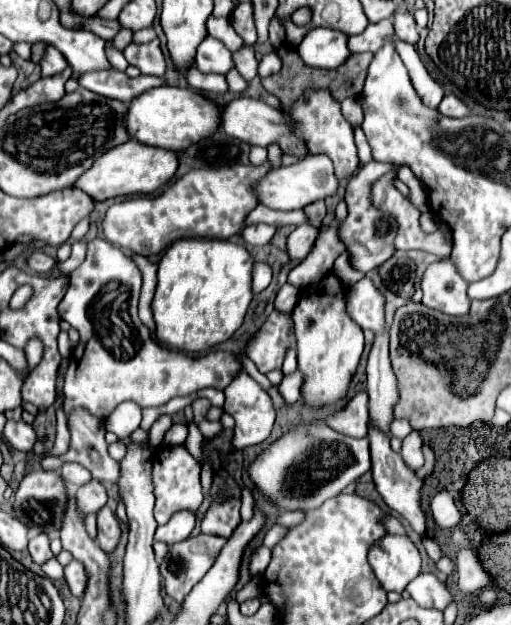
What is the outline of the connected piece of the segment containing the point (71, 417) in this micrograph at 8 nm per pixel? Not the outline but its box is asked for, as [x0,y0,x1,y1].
[41,409,119,483]

